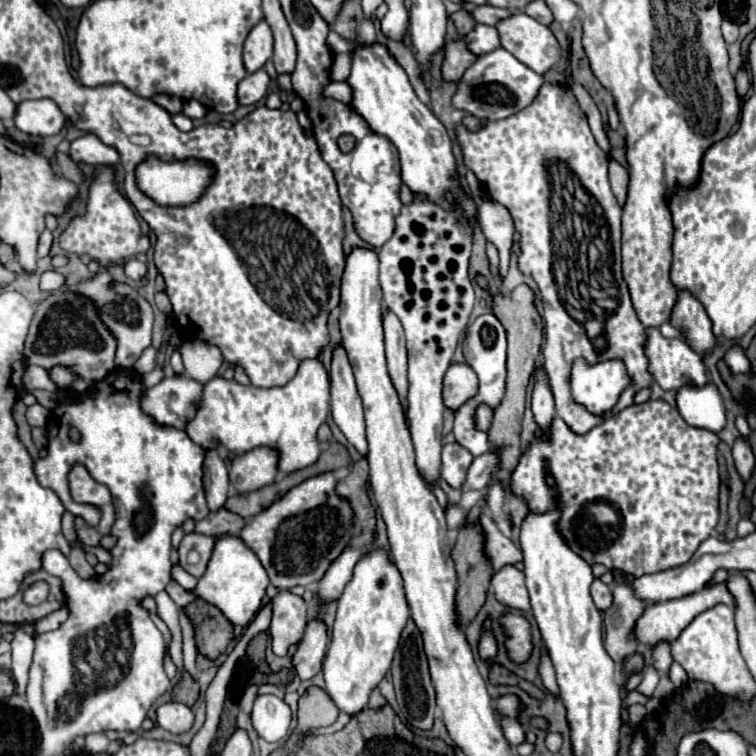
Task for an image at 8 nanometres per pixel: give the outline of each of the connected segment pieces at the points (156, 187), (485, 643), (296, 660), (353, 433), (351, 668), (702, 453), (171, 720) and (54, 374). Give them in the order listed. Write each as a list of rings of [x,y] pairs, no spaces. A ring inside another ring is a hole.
[[[151,155],[135,167],[137,189],[163,207],[187,207],[187,205],[199,201],[199,197],[203,197],[203,193],[207,191],[207,185],[211,185],[213,179],[215,179],[215,167],[209,165],[207,161],[199,161],[199,159],[163,161],[163,159]]]
[[[487,621],[485,627],[483,627],[481,643],[479,643],[479,655],[483,659],[491,659],[491,657],[495,657],[495,653],[497,653],[497,645],[495,645],[495,637],[489,631],[489,621]]]
[[[315,619],[309,623],[305,637],[293,657],[293,667],[295,667],[301,681],[311,679],[321,669],[325,647],[327,647],[325,625],[319,619]]]
[[[343,345],[333,347],[331,361],[331,405],[333,405],[333,421],[347,437],[347,441],[361,453],[367,453],[365,439],[365,419],[361,397],[355,387],[353,369]]]
[[[371,549],[357,561],[353,577],[339,597],[333,641],[323,663],[327,695],[341,711],[355,715],[367,705],[371,691],[391,667],[393,653],[399,645],[399,637],[407,625],[407,619],[409,605],[405,601],[399,569],[395,567],[393,559],[389,559],[387,549]]]
[[[665,401],[631,405],[611,415],[585,435],[573,433],[561,419],[555,419],[551,425],[551,435],[551,441],[535,439],[521,455],[519,465],[511,475],[511,491],[521,495],[529,509],[537,513],[557,505],[561,511],[559,531],[567,539],[569,547],[589,565],[603,563],[607,569],[619,569],[633,577],[643,577],[647,573],[657,573],[687,563],[697,547],[715,531],[719,519],[721,485],[717,463],[719,435],[687,425],[683,417],[679,417],[679,411]],[[547,471],[553,473],[557,491],[547,487]],[[593,503],[609,503],[619,513],[617,521],[599,523],[591,511]]]
[[[169,701],[157,709],[157,723],[171,733],[185,733],[193,727],[195,715],[187,705]]]
[[[55,367],[55,369],[51,371],[51,379],[53,379],[57,385],[67,387],[75,377],[73,377],[73,373],[71,373],[69,369],[65,369],[65,367]]]

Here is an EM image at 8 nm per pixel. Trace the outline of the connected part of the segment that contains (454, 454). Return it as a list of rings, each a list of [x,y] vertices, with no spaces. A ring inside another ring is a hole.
[[[449,443],[443,447],[443,467],[441,467],[441,477],[453,487],[459,489],[465,481],[467,469],[471,465],[473,457],[463,449],[459,443]]]

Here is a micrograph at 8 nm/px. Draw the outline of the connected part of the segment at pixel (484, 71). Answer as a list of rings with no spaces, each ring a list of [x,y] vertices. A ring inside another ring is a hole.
[[[499,47],[487,55],[481,55],[479,61],[465,71],[461,83],[457,85],[453,105],[457,109],[463,109],[463,111],[479,117],[479,119],[497,121],[497,119],[515,115],[521,109],[525,109],[527,105],[531,105],[531,101],[537,97],[541,85],[543,85],[541,75],[537,75],[527,65],[517,61],[503,47]]]

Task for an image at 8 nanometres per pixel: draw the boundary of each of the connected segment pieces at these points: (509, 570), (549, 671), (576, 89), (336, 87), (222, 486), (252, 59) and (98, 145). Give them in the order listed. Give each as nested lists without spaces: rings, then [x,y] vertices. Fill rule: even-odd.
[[[507,565],[501,571],[497,571],[491,579],[491,587],[495,591],[497,601],[507,605],[509,609],[517,609],[517,611],[531,609],[527,585],[525,585],[525,575],[517,567]]]
[[[545,653],[545,655],[543,655],[543,659],[541,659],[539,673],[541,673],[541,679],[543,679],[543,683],[545,683],[547,691],[549,691],[549,693],[553,693],[553,695],[557,695],[557,681],[555,681],[555,671],[553,671],[553,665],[551,665],[551,659],[547,657],[547,653]]]
[[[567,77],[567,83],[571,87],[581,110],[585,113],[590,129],[595,137],[597,144],[605,152],[609,153],[611,145],[603,129],[601,113],[594,103],[589,93],[578,83],[574,82],[572,77]]]
[[[341,81],[341,83],[329,83],[325,87],[325,97],[333,97],[341,103],[347,103],[351,105],[351,87],[347,85],[347,81]]]
[[[219,449],[205,451],[203,487],[205,487],[209,509],[211,511],[221,509],[229,497],[229,477],[227,477],[227,465]]]
[[[261,19],[247,35],[243,49],[243,63],[249,73],[255,73],[273,55],[273,33],[265,19]]]
[[[89,133],[71,143],[71,159],[91,165],[115,165],[119,163],[119,153],[115,147],[105,145],[95,133]]]

